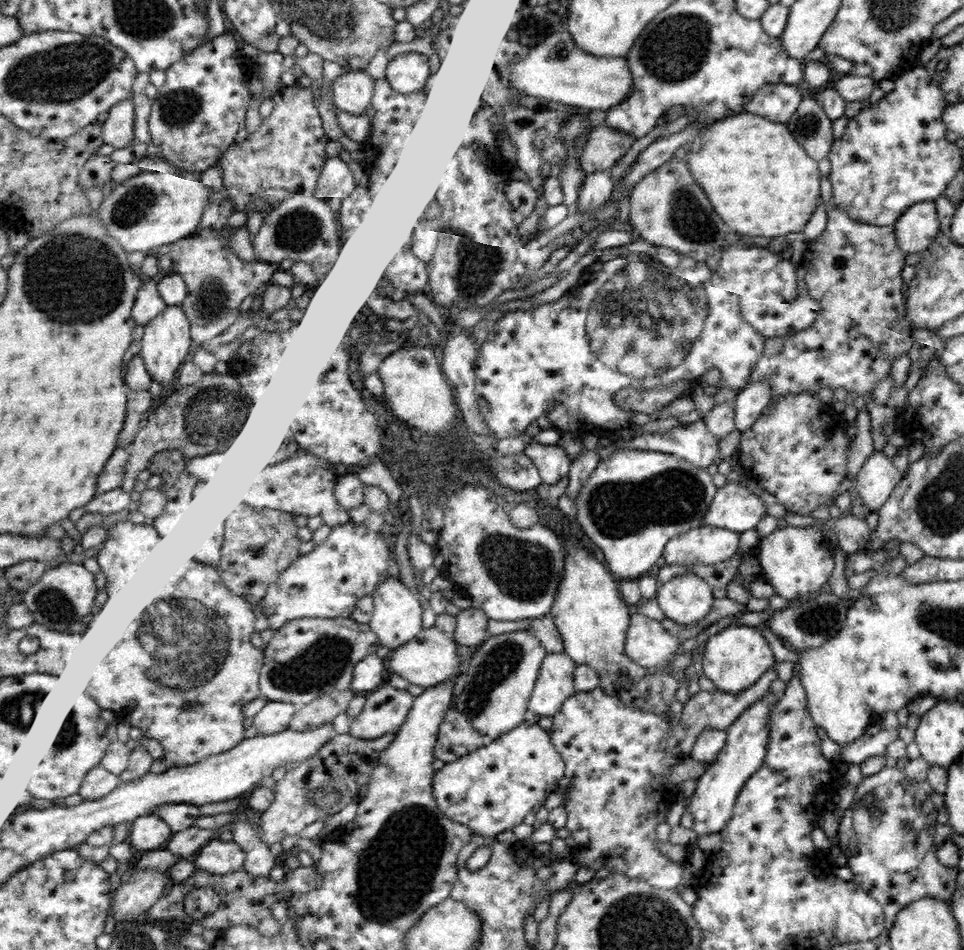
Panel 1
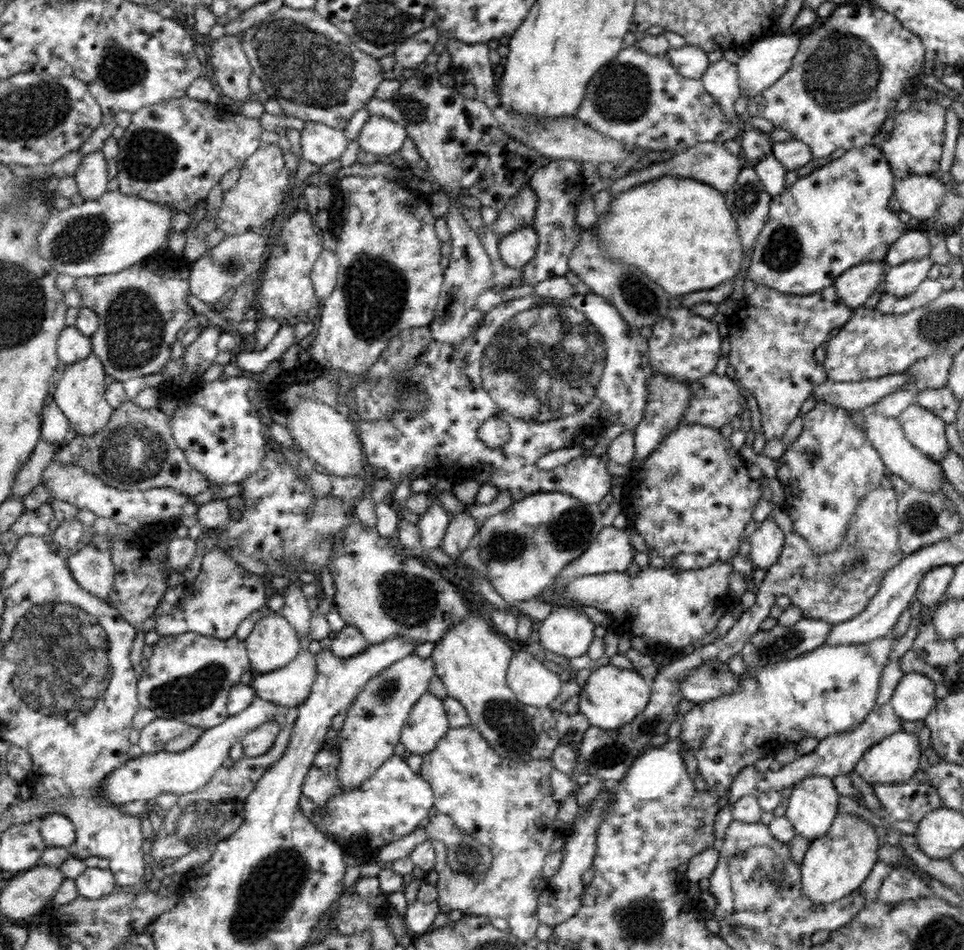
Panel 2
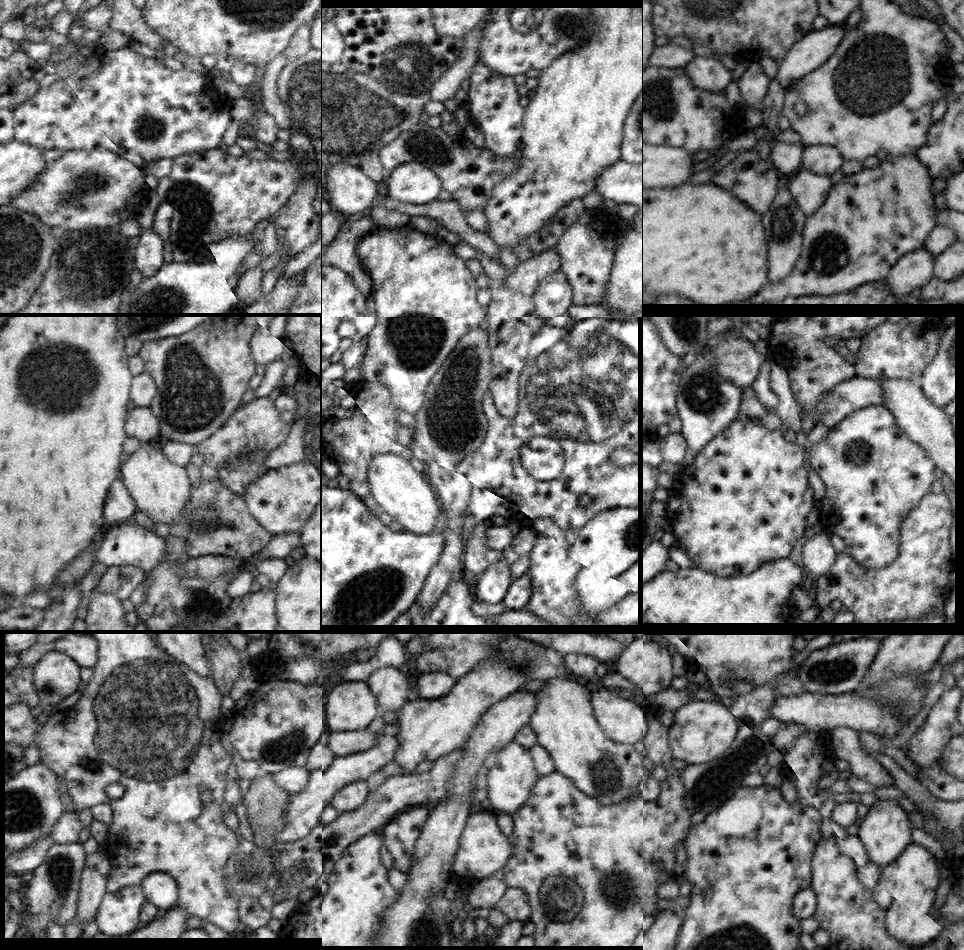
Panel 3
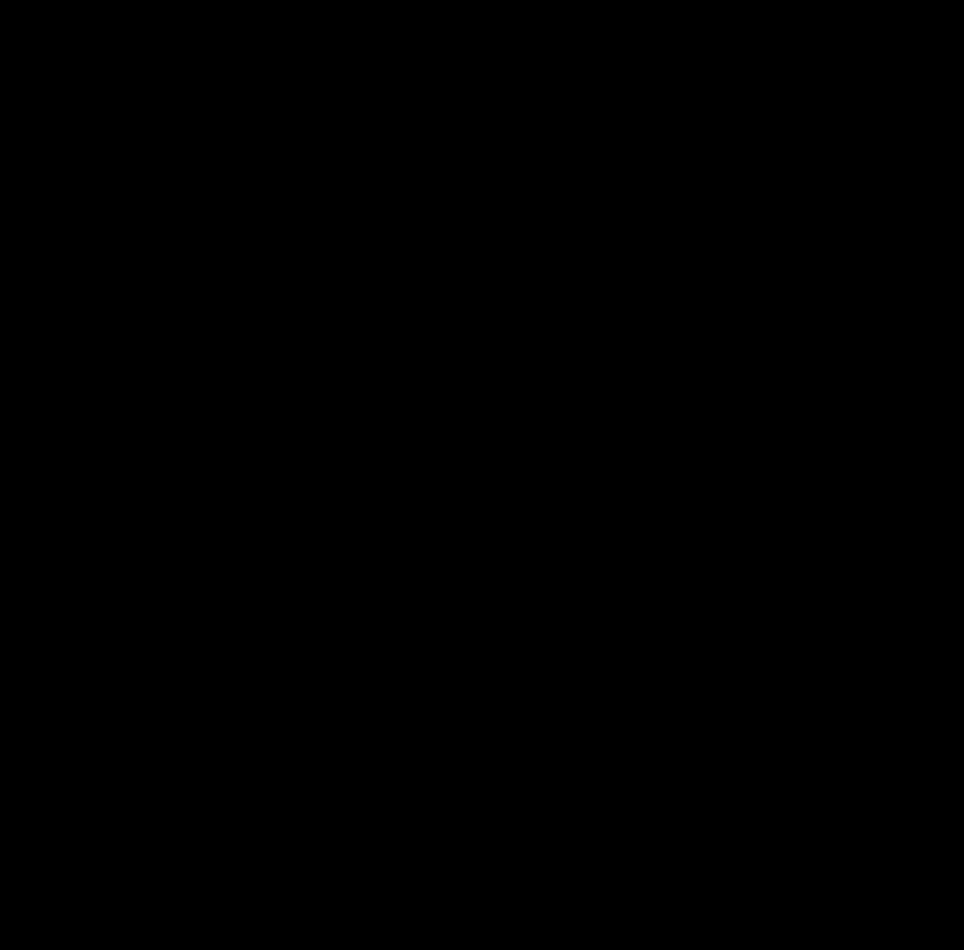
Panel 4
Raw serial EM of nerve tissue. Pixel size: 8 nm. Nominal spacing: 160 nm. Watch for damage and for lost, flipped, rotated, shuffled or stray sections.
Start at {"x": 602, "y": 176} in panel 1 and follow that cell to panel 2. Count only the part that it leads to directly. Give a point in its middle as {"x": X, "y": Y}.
{"x": 517, "y": 248}

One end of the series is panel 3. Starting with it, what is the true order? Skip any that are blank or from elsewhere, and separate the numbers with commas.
3, 2, 1

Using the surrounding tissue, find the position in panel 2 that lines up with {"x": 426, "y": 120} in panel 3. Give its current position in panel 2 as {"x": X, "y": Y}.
{"x": 396, "y": 75}

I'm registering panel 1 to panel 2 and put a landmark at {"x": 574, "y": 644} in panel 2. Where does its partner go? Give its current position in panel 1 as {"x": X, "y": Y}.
{"x": 696, "y": 604}

